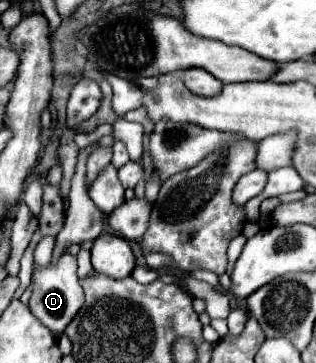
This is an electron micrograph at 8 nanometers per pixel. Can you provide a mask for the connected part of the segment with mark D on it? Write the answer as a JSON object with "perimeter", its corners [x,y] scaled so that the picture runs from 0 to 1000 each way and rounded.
{"perimeter":[[[206,697],[174,730],[161,725],[149,736],[111,747],[104,769],[111,769],[111,796],[92,824],[92,851],[149,906],[193,923],[206,912],[206,901],[237,879],[250,851],[269,840],[263,791],[244,769],[244,713],[218,697]]]}

